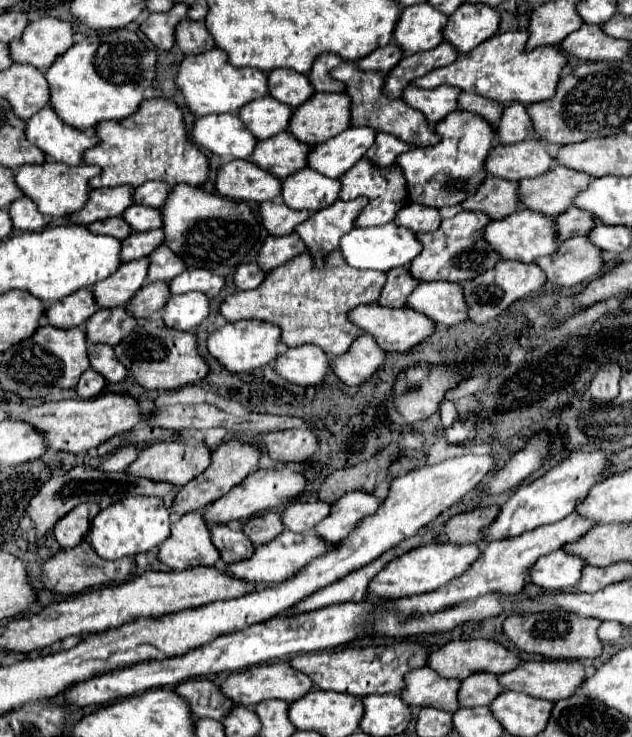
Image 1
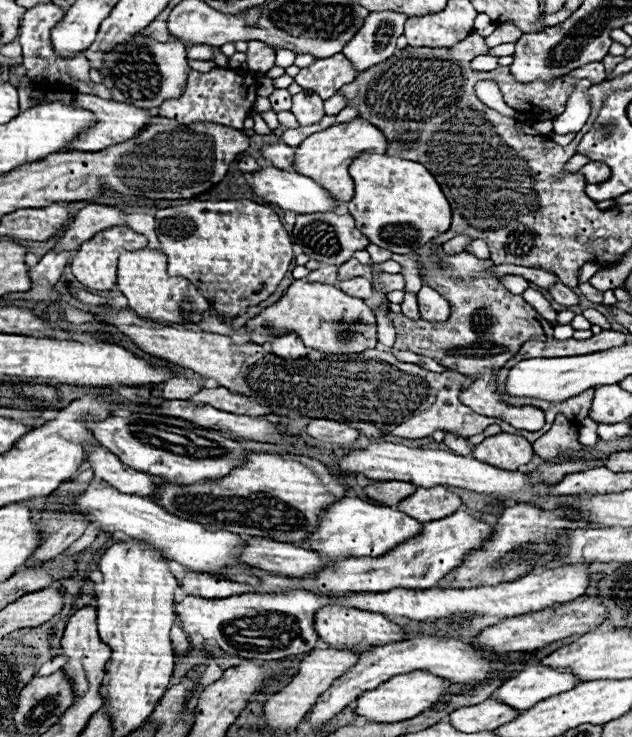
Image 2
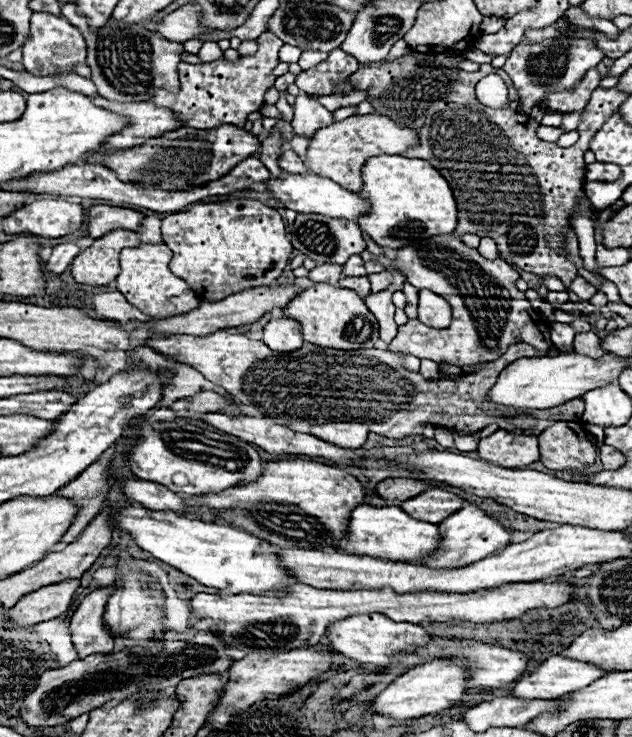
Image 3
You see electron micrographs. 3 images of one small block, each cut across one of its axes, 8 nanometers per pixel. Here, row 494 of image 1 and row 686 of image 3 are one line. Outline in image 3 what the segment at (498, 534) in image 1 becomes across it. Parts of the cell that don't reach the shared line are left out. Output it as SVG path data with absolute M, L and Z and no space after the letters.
M550 656L534 672L524 674L516 684L512 684L510 696L520 700L554 700L574 692L576 688L586 688L592 680L606 674L608 672L594 664Z

